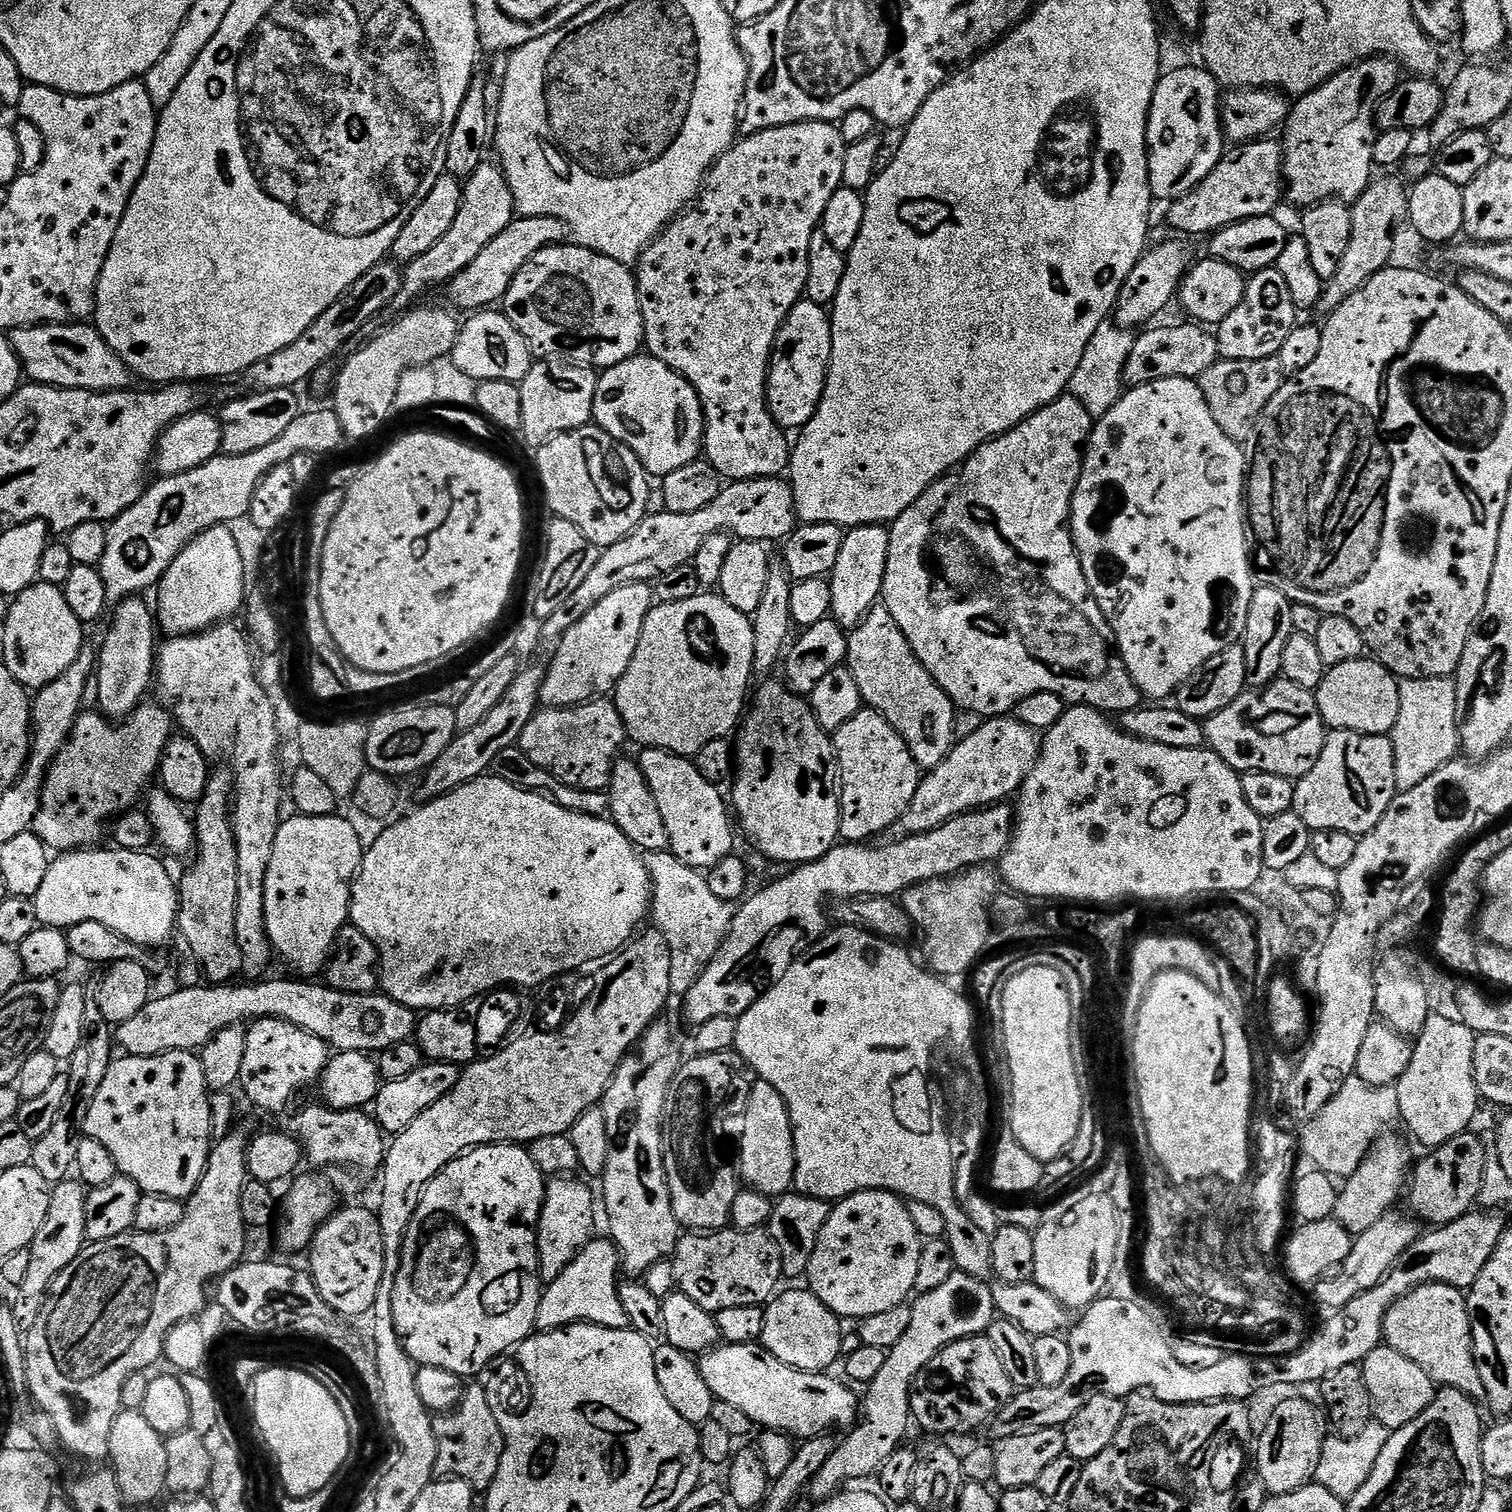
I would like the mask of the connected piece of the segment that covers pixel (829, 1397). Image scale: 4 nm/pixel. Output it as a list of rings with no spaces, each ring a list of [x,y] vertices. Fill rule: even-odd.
[[[721,1343],[712,1351],[703,1353],[698,1363],[702,1378],[706,1378],[706,1386],[710,1386],[712,1395],[722,1402],[730,1402],[737,1410],[743,1410],[751,1418],[753,1425],[761,1429],[782,1432],[786,1436],[806,1441],[834,1430],[830,1428],[848,1430],[857,1423],[858,1396],[851,1392],[853,1389],[843,1379],[835,1380],[828,1372],[807,1372],[794,1366],[786,1366],[786,1362],[774,1358],[774,1354],[770,1354],[767,1348],[759,1343]]]

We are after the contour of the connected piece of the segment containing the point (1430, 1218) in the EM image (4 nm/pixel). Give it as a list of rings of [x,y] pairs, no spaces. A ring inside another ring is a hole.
[[[1467,1130],[1427,1153],[1428,1157],[1415,1165],[1406,1192],[1411,1215],[1417,1221],[1425,1220],[1428,1226],[1443,1226],[1473,1211],[1482,1190],[1484,1147],[1475,1131]],[[1412,1188],[1412,1189],[1411,1189]]]

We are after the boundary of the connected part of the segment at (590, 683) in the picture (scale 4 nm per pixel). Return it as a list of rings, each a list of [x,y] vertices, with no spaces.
[[[651,583],[618,586],[614,594],[606,594],[582,622],[574,622],[570,630],[561,636],[555,645],[556,653],[552,661],[547,661],[540,702],[544,708],[575,708],[578,704],[586,704],[589,700],[604,698],[615,689],[617,682],[626,674],[626,666],[630,666],[630,658],[634,658],[634,650],[638,650],[638,638],[642,638],[642,622],[646,622],[646,614],[654,603],[654,588]]]

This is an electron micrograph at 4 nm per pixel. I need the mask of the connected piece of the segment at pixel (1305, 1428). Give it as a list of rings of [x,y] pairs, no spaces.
[[[1284,1400],[1265,1422],[1264,1433],[1256,1444],[1255,1471],[1269,1494],[1290,1494],[1315,1481],[1318,1458],[1326,1439],[1326,1420],[1321,1409],[1317,1405],[1316,1408],[1308,1400]]]

